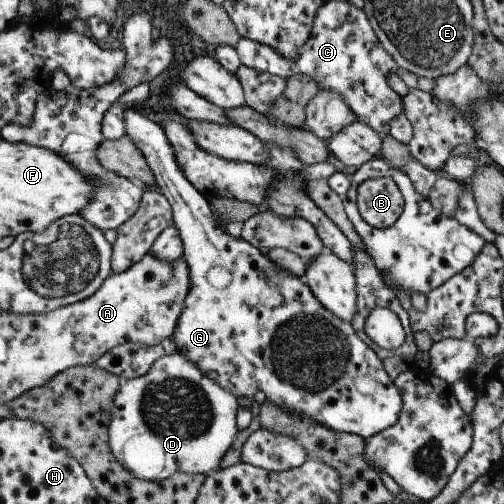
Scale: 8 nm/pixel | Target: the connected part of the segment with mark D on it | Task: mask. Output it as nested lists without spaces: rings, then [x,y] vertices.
[[[180,352],[160,357],[154,361],[154,364],[152,364],[150,370],[145,375],[128,380],[128,383],[124,387],[119,388],[115,394],[111,410],[112,418],[109,421],[110,450],[116,457],[116,460],[122,464],[128,472],[131,472],[135,477],[147,481],[160,482],[176,472],[186,472],[191,475],[204,475],[206,477],[210,472],[221,468],[224,453],[231,447],[233,440],[236,438],[236,433],[239,431],[238,426],[236,426],[236,417],[240,406],[236,399],[237,398],[231,392],[223,389],[219,384],[216,384],[215,380],[212,380],[203,372],[200,372],[200,369],[183,354],[180,354]]]

